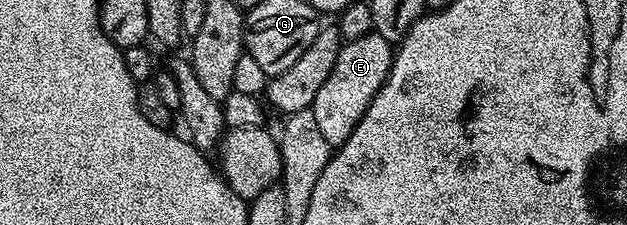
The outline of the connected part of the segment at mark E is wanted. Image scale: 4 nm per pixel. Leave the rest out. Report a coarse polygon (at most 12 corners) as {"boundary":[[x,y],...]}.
{"boundary":[[346,40],[310,106],[342,147],[391,71],[393,45]]}

